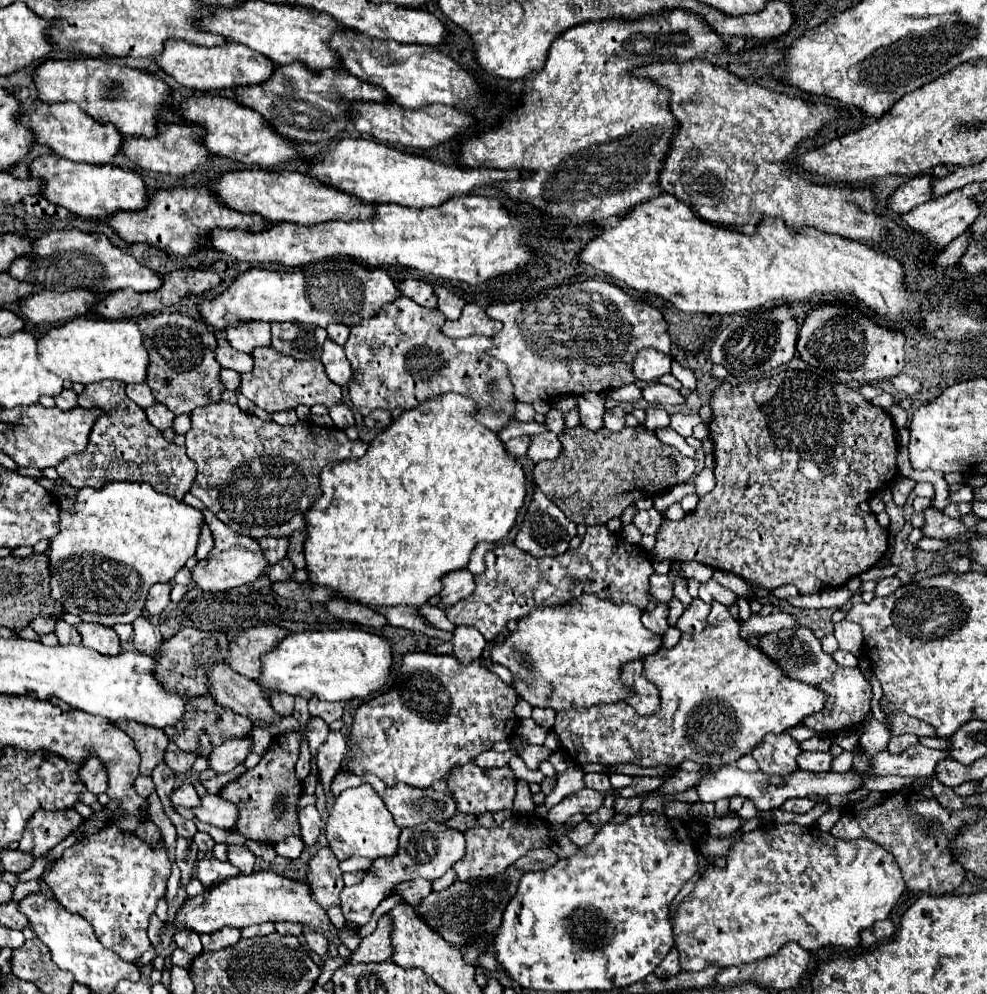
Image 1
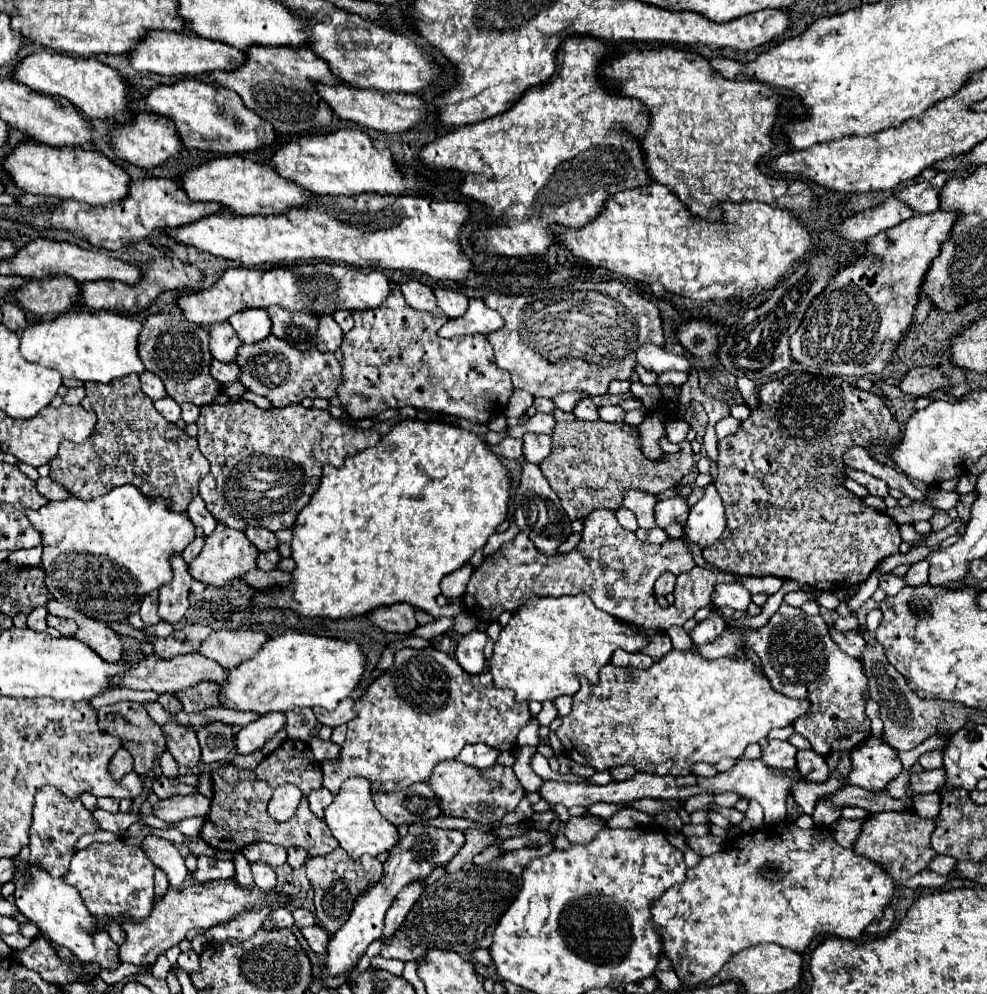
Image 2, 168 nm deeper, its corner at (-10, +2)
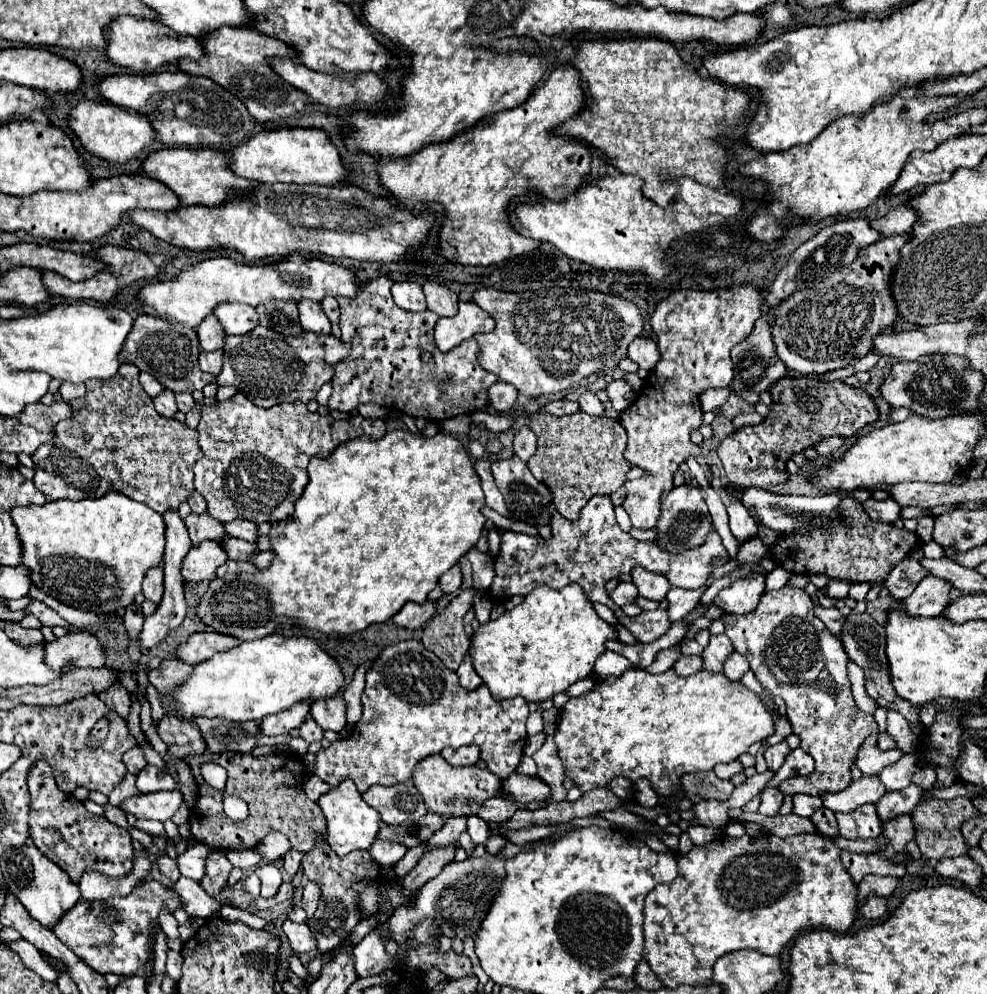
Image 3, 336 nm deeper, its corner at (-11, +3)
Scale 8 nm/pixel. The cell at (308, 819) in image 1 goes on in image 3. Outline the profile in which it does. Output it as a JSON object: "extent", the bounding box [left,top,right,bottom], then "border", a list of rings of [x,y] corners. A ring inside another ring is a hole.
{"extent":[304,775,330,801],"border":[[[308,775],[306,781],[304,781],[304,793],[312,801],[318,801],[320,795],[324,795],[328,789],[330,789],[330,785],[324,783],[318,775]]]}

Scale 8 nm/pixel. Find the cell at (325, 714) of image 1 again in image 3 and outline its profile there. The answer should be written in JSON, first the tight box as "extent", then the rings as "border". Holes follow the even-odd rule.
{"extent":[310,695,346,731],"border":[[[342,695],[314,701],[310,715],[322,729],[342,731],[346,727],[346,705],[344,705]]]}

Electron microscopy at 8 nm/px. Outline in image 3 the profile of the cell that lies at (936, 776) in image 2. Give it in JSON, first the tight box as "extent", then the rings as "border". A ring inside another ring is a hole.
{"extent":[876,783,922,823],"border":[[[914,783],[908,785],[906,789],[900,789],[900,791],[892,791],[888,795],[884,795],[880,799],[880,803],[876,803],[876,809],[878,809],[878,815],[884,823],[896,819],[898,815],[904,815],[904,813],[910,813],[912,807],[920,801],[922,797],[922,789],[916,787]]]}

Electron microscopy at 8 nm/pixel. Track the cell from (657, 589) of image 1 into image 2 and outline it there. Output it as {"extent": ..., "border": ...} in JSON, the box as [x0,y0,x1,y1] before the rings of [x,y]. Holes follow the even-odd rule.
{"extent":[655,572,675,596],"border":[[[671,572],[661,574],[659,580],[655,582],[655,594],[659,594],[659,596],[671,594],[673,588],[675,588],[675,574],[671,574]]]}

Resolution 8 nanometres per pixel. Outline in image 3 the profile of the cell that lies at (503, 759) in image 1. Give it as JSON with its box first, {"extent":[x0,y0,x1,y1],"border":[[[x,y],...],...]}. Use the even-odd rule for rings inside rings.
{"extent":[440,745,480,765],"border":[[[464,745],[464,747],[444,747],[444,751],[440,753],[450,765],[474,765],[480,759],[478,747],[474,745]]]}

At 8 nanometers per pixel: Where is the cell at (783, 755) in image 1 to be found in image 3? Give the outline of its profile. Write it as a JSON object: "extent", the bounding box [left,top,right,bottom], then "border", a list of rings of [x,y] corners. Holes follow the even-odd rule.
{"extent":[764,741,790,771],"border":[[[780,741],[778,745],[768,747],[768,749],[766,749],[766,753],[764,753],[768,769],[770,769],[770,771],[778,771],[778,769],[780,769],[780,765],[784,763],[784,759],[786,759],[786,755],[788,755],[788,753],[790,753],[790,747],[786,745],[786,741]]]}

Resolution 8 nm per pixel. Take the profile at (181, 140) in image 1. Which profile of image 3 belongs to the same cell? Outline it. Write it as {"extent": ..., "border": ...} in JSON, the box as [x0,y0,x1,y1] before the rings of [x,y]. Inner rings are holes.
{"extent":[68,101,156,163],"border":[[[78,101],[68,111],[68,127],[76,133],[80,145],[88,153],[112,163],[126,163],[134,159],[144,147],[148,147],[156,139],[156,133],[152,131],[152,125],[148,123],[148,119],[144,119],[144,115],[102,101]]]}

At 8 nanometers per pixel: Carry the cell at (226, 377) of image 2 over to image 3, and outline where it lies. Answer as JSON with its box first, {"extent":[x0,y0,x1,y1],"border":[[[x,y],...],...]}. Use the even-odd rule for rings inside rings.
{"extent":[198,351,222,375],"border":[[[200,351],[198,353],[198,363],[200,369],[210,373],[210,375],[218,375],[220,367],[222,367],[222,351]]]}

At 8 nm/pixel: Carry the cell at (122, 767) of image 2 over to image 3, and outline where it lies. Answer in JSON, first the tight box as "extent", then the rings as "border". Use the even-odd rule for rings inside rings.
{"extent":[124,747,146,773],"border":[[[134,747],[134,749],[130,749],[130,751],[126,751],[124,753],[124,765],[126,765],[126,769],[128,769],[128,773],[140,773],[140,769],[144,769],[144,765],[146,765],[146,761],[144,761],[144,753],[142,753],[142,747]]]}

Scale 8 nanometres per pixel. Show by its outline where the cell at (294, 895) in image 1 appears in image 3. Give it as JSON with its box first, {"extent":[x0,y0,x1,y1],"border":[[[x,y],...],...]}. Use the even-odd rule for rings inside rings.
{"extent":[50,879,182,977],"border":[[[148,879],[124,897],[112,897],[102,901],[78,899],[78,903],[72,909],[68,909],[58,919],[58,923],[52,925],[50,931],[54,931],[56,937],[96,973],[118,973],[130,977],[148,961],[150,935],[156,929],[154,923],[158,921],[158,913],[162,907],[174,911],[180,909],[182,903],[174,889],[168,889],[154,879]]]}

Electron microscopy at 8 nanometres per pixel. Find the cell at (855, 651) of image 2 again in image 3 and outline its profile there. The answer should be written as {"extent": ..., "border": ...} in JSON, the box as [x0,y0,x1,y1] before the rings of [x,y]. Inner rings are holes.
{"extent":[814,605,844,633],"border":[[[814,605],[814,615],[820,617],[820,621],[834,633],[840,633],[840,627],[844,625],[844,615],[838,609],[824,609],[820,605]]]}

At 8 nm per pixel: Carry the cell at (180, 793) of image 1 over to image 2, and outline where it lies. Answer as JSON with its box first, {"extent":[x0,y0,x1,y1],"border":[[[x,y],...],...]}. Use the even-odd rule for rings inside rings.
{"extent":[153,778,195,798],"border":[[[159,778],[159,780],[153,780],[153,792],[159,798],[191,796],[195,792],[195,786],[189,786],[189,784],[183,784],[179,780],[171,780],[171,778]]]}

